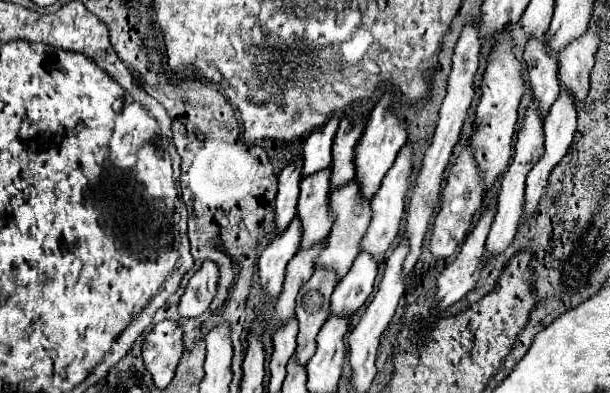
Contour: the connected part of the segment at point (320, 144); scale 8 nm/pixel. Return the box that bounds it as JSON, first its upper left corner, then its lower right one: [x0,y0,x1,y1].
[301,116,339,178]

